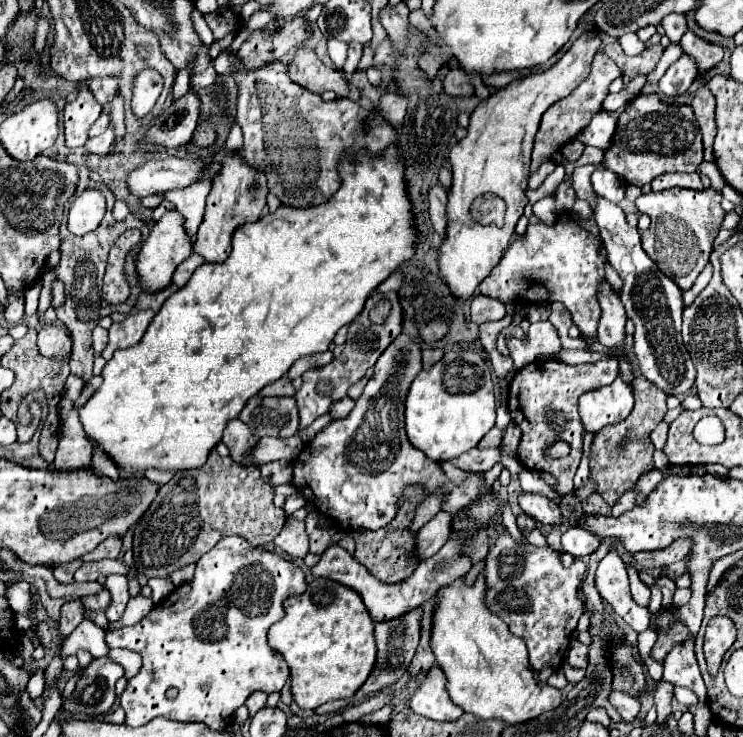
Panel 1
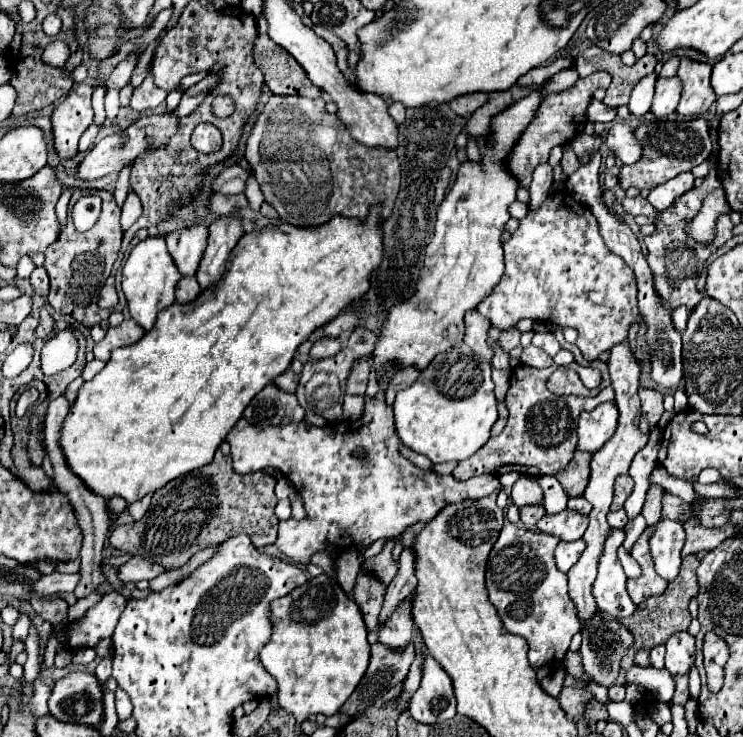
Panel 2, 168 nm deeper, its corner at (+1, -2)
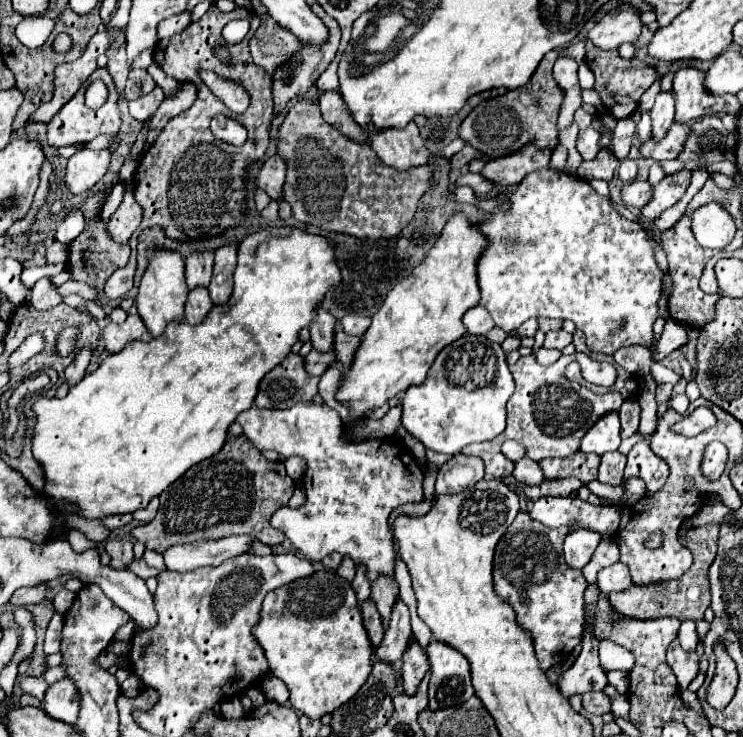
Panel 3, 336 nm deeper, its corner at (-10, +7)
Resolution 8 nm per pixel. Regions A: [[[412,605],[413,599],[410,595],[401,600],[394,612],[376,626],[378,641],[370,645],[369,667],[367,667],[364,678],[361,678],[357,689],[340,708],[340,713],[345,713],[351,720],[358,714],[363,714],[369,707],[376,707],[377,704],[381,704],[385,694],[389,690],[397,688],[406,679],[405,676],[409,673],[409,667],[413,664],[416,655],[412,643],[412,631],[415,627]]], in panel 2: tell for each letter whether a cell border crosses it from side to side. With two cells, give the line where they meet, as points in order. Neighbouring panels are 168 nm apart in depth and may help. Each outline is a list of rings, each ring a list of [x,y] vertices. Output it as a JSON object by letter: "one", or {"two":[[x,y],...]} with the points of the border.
{"A":{"two":[[377,641],[382,641],[398,650],[411,643]]}}

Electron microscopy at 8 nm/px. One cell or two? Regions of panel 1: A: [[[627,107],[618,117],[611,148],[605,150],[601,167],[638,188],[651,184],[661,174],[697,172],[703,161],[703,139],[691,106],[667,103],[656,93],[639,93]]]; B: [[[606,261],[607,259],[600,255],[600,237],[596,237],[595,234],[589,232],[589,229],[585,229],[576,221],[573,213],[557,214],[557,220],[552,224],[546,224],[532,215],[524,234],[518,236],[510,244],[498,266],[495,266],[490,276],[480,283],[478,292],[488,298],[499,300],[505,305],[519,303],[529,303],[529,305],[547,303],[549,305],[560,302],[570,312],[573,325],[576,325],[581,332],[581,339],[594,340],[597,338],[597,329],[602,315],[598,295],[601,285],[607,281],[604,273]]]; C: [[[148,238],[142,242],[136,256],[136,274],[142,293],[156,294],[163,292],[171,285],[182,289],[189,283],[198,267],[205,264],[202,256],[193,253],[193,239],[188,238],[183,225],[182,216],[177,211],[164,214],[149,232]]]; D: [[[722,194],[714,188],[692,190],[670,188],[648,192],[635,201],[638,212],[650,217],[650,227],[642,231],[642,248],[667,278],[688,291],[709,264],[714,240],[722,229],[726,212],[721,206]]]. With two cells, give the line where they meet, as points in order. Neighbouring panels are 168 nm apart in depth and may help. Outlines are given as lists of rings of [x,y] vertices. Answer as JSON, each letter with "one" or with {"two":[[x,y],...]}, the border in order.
{"A":"one","B":"one","C":{"two":[[193,253],[190,253],[174,269],[172,274],[173,284]]},"D":"one"}

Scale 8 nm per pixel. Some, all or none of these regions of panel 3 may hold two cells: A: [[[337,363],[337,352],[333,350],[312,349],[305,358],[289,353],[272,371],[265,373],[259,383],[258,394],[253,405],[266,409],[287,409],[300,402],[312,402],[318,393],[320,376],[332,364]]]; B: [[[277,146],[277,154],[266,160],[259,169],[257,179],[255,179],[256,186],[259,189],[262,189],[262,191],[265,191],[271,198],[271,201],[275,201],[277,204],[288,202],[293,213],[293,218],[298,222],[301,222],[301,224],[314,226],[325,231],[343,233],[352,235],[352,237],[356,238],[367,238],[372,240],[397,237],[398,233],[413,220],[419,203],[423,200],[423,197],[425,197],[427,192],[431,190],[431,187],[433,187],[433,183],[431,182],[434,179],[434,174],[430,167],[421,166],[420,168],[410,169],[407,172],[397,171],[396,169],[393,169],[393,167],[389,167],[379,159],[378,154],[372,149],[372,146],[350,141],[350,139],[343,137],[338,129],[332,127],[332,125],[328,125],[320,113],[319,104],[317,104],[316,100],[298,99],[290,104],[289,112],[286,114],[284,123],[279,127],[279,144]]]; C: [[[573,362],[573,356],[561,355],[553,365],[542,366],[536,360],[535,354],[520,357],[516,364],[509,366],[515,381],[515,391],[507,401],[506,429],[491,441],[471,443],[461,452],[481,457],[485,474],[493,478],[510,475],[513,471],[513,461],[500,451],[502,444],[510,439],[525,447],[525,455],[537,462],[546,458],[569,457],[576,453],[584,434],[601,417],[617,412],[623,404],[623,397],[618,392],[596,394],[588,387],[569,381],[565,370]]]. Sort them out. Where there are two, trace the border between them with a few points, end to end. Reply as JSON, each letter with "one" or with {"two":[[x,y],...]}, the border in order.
{"A":{"two":[[305,358],[305,369],[309,373],[319,376]]},"B":{"two":[[276,154],[281,156],[286,162],[286,176],[282,187],[285,201]]},"C":"one"}

